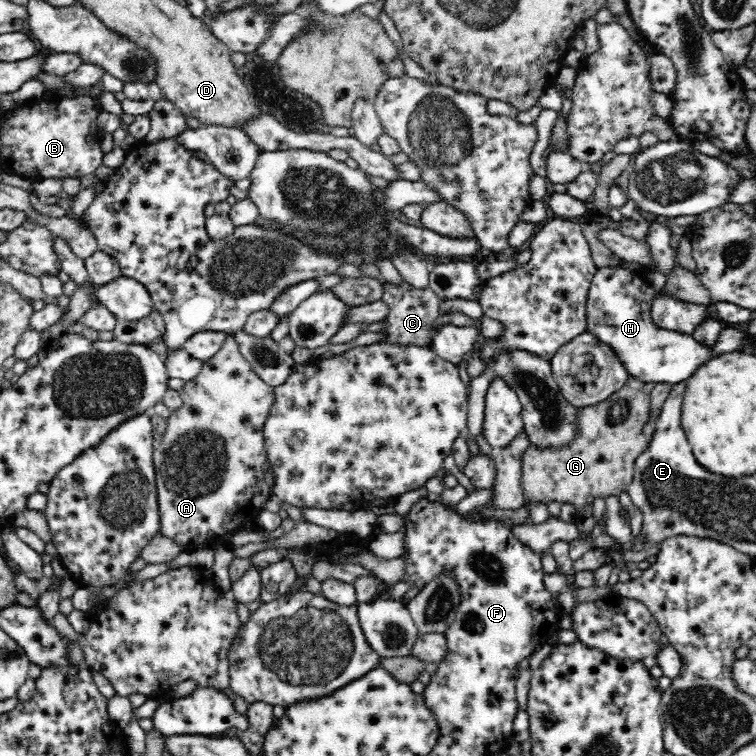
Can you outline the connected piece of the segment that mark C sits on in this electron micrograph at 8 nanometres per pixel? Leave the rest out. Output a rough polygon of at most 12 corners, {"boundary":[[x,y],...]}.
{"boundary":[[383,284],[390,307],[380,343],[433,350],[443,300],[430,286]]}

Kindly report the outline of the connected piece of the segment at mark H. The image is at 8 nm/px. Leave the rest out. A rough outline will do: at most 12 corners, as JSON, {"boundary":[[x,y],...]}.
{"boundary":[[599,269],[587,332],[674,385],[724,350],[652,323],[654,270]]}

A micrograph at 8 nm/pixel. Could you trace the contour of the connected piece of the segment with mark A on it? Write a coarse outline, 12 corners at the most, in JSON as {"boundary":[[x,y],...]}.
{"boundary":[[231,334],[153,450],[160,535],[198,546],[272,493],[274,388]]}

